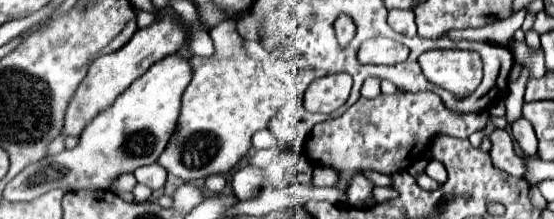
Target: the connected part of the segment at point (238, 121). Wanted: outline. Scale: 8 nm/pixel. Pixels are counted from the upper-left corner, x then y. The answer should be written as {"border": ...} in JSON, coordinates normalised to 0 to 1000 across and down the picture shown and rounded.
{"border":[[[408,87],[408,96],[401,96],[401,105],[397,105],[397,114],[390,114],[390,123],[386,123],[386,132],[379,132],[379,169],[383,169],[383,187],[386,187],[386,215],[390,215],[390,251],[386,251],[386,260],[347,260],[347,269],[343,269],[343,288],[347,288],[347,306],[350,306],[350,352],[347,352],[347,370],[343,370],[343,388],[339,388],[339,397],[336,397],[336,416],[332,416],[332,443],[329,443],[329,516],[325,516],[325,543],[321,543],[321,580],[318,580],[318,598],[314,598],[314,616],[310,616],[310,626],[307,626],[307,644],[303,644],[303,662],[300,662],[300,680],[296,680],[296,699],[292,699],[292,708],[289,708],[289,726],[285,726],[285,744],[289,744],[289,753],[292,753],[292,763],[296,763],[296,772],[300,772],[300,781],[303,781],[303,790],[310,790],[310,799],[318,799],[318,808],[325,808],[325,817],[329,817],[329,826],[350,826],[350,817],[365,817],[365,808],[379,808],[379,799],[390,799],[390,790],[408,790],[408,781],[415,781],[415,772],[419,772],[419,763],[422,763],[422,753],[426,753],[426,744],[430,744],[430,735],[433,735],[433,726],[437,726],[437,717],[440,717],[440,708],[444,708],[444,699],[448,699],[448,680],[451,680],[451,671],[455,671],[455,616],[458,616],[458,607],[462,607],[462,598],[469,598],[469,589],[480,589],[480,580],[484,580],[484,553],[487,553],[487,543],[491,543],[491,534],[495,534],[495,525],[498,525],[498,507],[502,507],[502,498],[509,498],[509,489],[516,489],[516,479],[520,479],[520,489],[523,489],[523,498],[520,498],[520,507],[523,507],[523,516],[522,516],[522,521],[520,521],[520,525],[523,525],[523,553],[525,553],[525,548],[531,548],[531,553],[534,553],[534,534],[545,534],[545,525],[534,525],[534,516],[531,516],[531,498],[549,498],[549,489],[547,489],[547,443],[545,443],[545,489],[534,489],[534,470],[538,470],[538,461],[531,461],[531,452],[527,452],[527,416],[523,416],[523,388],[527,388],[527,370],[542,370],[542,342],[545,342],[545,338],[525,338],[525,352],[527,352],[527,361],[532,361],[532,365],[522,365],[522,338],[486,338],[486,333],[482,333],[482,329],[477,329],[477,315],[473,315],[473,288],[469,288],[469,279],[466,279],[466,269],[458,269],[458,260],[451,260],[451,251],[448,251],[448,242],[444,242],[444,224],[440,224],[440,178],[437,178],[437,169],[433,169],[433,160],[430,160],[430,142],[426,142],[426,96],[422,96],[422,87]]]}

